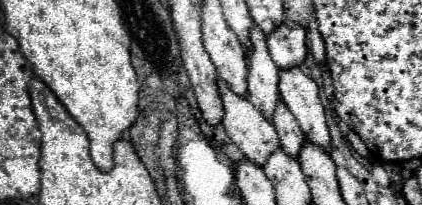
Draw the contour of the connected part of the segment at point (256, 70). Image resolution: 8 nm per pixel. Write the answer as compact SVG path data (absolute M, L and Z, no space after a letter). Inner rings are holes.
M259 27L251 29L253 55L249 57L249 101L265 115L265 119L273 119L275 107L279 99L279 67L273 63L265 35Z

